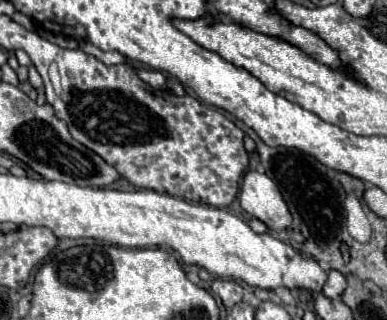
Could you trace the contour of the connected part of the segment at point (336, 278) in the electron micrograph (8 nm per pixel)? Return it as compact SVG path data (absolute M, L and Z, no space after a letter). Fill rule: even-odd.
M329 271L327 283L323 287L323 295L329 299L335 299L341 295L341 291L345 289L345 277L339 271Z

